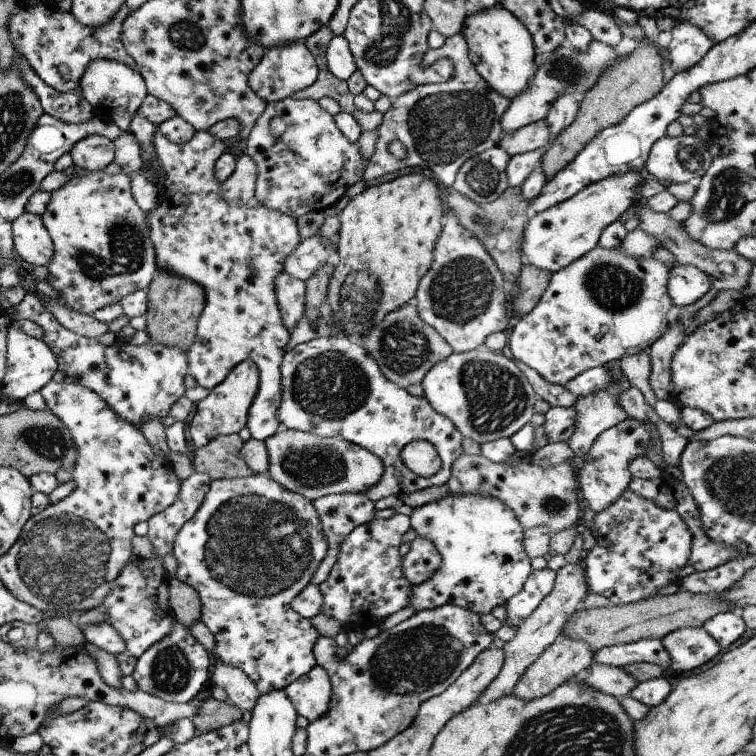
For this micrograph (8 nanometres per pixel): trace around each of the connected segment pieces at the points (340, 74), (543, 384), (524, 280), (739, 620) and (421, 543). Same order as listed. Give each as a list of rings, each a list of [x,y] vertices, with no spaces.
[[[334,35],[327,48],[328,70],[336,78],[346,81],[357,70],[354,55],[351,53],[349,42],[344,35]]]
[[[514,359],[518,369],[524,373],[528,383],[532,386],[534,393],[543,401],[549,403],[551,407],[573,407],[578,396],[566,390],[561,384],[552,384],[545,378],[542,378],[534,368],[526,366],[524,362]]]
[[[523,265],[519,276],[519,294],[510,303],[511,315],[524,317],[540,301],[554,273],[534,265]]]
[[[738,611],[718,613],[709,618],[702,627],[721,647],[728,647],[736,642],[746,630],[744,619]]]
[[[416,537],[402,557],[402,572],[411,585],[427,581],[440,566],[441,556],[428,539]]]

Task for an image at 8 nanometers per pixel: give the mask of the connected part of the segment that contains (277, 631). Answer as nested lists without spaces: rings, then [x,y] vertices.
[[[257,474],[213,480],[201,507],[175,538],[175,577],[194,588],[200,597],[199,619],[215,638],[212,659],[242,669],[261,694],[286,688],[317,665],[313,648],[318,631],[310,619],[292,608],[291,602],[311,583],[328,545],[313,501]]]

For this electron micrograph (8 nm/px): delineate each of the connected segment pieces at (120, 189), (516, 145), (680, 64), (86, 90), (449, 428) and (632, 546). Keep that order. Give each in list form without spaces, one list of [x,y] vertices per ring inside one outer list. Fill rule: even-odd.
[[[104,171],[90,172],[87,175],[78,172],[63,187],[51,193],[48,206],[41,217],[53,240],[54,252],[46,264],[46,281],[58,292],[56,302],[76,312],[92,315],[106,305],[120,302],[127,294],[147,289],[158,270],[145,214],[133,199],[131,178],[122,172],[115,175]]]
[[[545,120],[516,129],[513,133],[506,133],[499,140],[499,145],[510,155],[527,153],[542,147],[548,147],[552,136]]]
[[[676,23],[671,30],[672,40],[667,47],[671,64],[678,68],[678,72],[693,67],[714,46],[709,36],[690,23]]]
[[[114,59],[93,60],[86,67],[79,84],[79,92],[93,106],[95,114],[103,121],[114,123],[123,132],[129,130],[132,117],[148,94],[145,80],[139,71],[132,70],[132,67]]]
[[[332,335],[314,338],[286,351],[281,362],[281,380],[281,402],[278,407],[277,419],[283,428],[311,432],[321,437],[342,437],[382,459],[384,478],[378,481],[376,486],[371,486],[366,493],[372,502],[390,496],[390,494],[403,498],[429,486],[446,484],[449,481],[454,461],[464,453],[462,446],[464,436],[454,426],[454,423],[431,408],[426,397],[415,397],[405,388],[388,380],[369,352],[348,336],[335,337]],[[415,440],[425,440],[436,447],[441,458],[441,467],[436,474],[429,477],[418,476],[408,470],[402,462],[400,451],[410,441]]]
[[[626,489],[607,509],[598,511],[593,520],[594,546],[584,553],[589,590],[606,597],[612,605],[627,605],[655,597],[668,584],[679,584],[680,568],[689,564],[692,535],[682,517],[674,510],[659,507],[656,501]]]

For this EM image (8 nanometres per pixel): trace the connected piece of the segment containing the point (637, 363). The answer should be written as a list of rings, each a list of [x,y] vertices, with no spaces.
[[[648,351],[622,357],[617,362],[618,368],[623,372],[623,375],[642,392],[644,398],[649,404],[657,401],[657,396],[654,394],[649,383],[651,373],[651,358]]]

